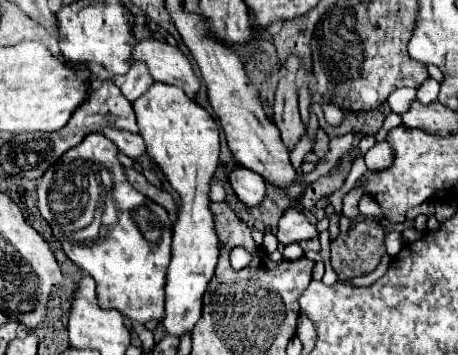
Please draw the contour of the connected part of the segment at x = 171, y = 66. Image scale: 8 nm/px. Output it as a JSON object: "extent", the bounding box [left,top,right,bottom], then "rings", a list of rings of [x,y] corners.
{"extent":[133,39,201,99],"rings":[[[141,39],[137,41],[133,53],[133,61],[137,59],[149,65],[151,77],[155,81],[181,87],[191,99],[197,97],[201,83],[193,73],[189,59],[177,47],[171,47],[157,39]]]}

